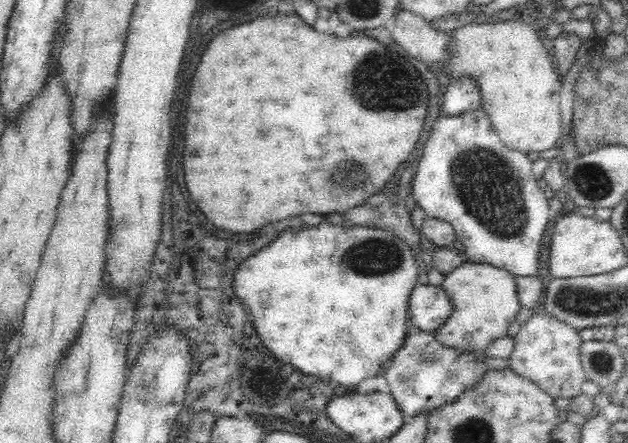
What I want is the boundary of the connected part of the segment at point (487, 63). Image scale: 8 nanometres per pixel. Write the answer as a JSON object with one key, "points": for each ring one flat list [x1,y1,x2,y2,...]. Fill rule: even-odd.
{"points":[[519,17,513,20,470,24,452,31,456,38,452,58,444,63,448,80,460,75,472,75,480,83,482,108,490,119,492,128,499,139,513,151,544,152,554,148,561,138,561,83,553,67,550,47,536,33,536,27,528,25]]}

